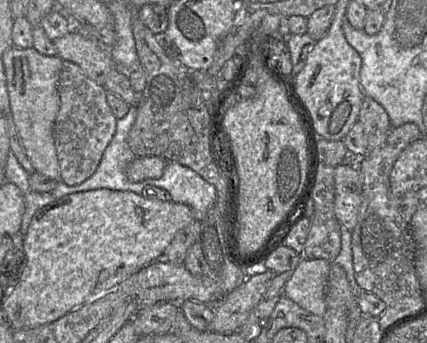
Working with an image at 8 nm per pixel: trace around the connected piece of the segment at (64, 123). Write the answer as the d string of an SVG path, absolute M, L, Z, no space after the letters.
M63 60L58 80L60 109L54 124L54 140L60 167L60 181L68 186L83 183L96 171L103 152L116 131L117 119L106 99L107 90L84 74L81 68Z

